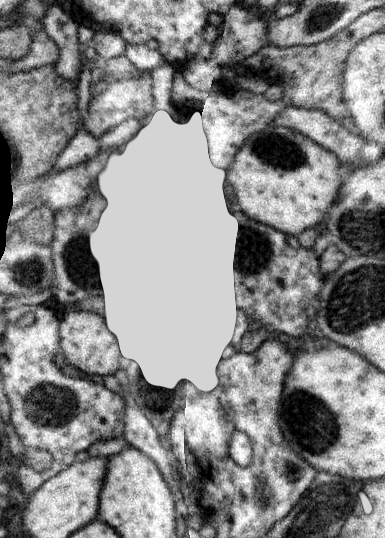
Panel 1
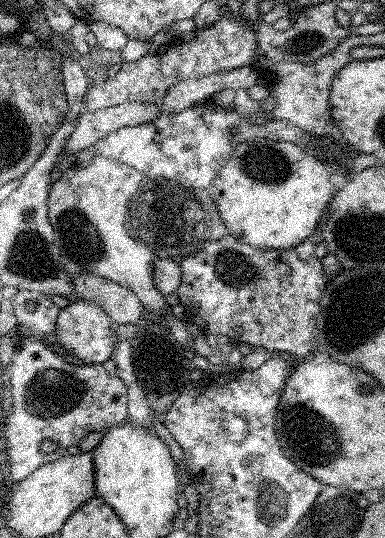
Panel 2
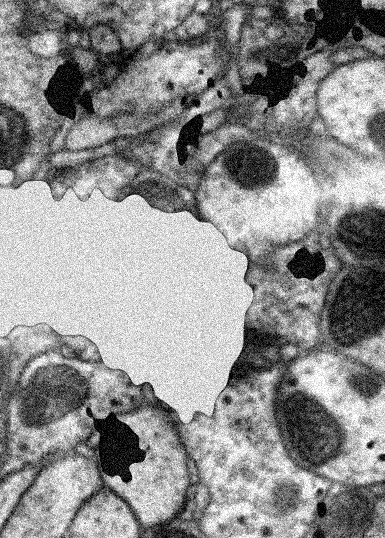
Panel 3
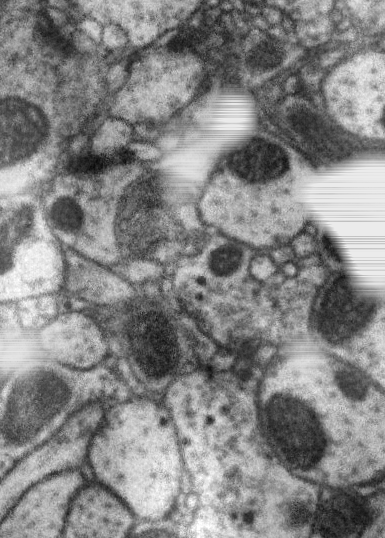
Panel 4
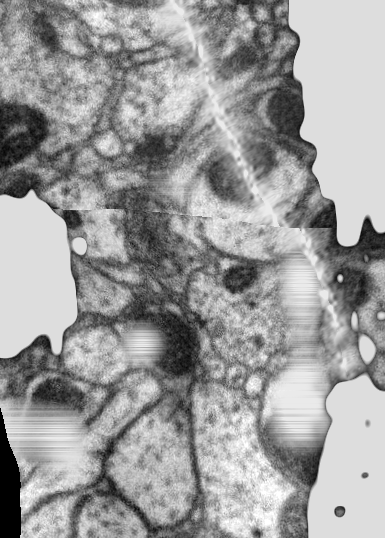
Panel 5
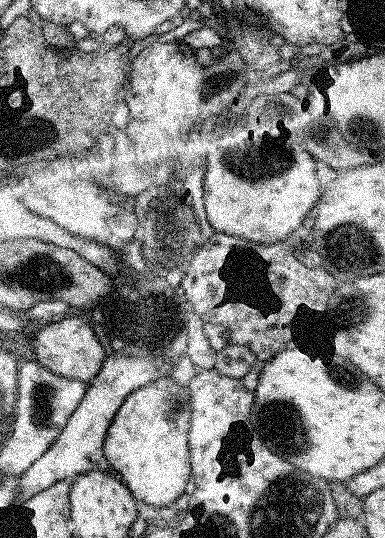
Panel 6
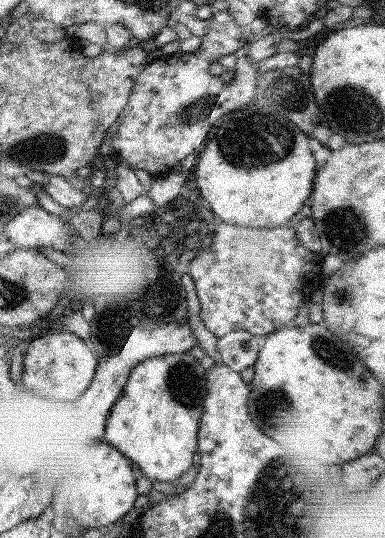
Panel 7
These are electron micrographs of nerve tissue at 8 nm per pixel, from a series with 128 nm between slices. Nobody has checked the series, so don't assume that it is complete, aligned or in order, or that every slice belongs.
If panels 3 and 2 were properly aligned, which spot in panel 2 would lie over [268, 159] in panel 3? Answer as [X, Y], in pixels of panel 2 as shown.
[276, 155]

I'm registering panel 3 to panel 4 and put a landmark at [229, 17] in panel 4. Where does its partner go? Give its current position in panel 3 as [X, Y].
[221, 21]

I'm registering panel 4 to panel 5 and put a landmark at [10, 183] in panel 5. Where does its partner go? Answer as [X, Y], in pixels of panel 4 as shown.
[18, 179]

